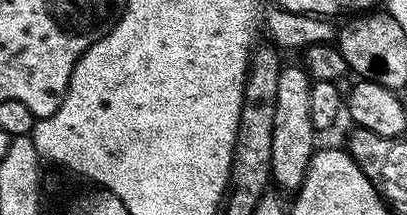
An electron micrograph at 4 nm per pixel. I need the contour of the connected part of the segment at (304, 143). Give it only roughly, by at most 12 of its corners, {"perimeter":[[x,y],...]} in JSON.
{"perimeter":[[302,66],[277,78],[274,187],[297,190],[317,151],[313,81]]}

